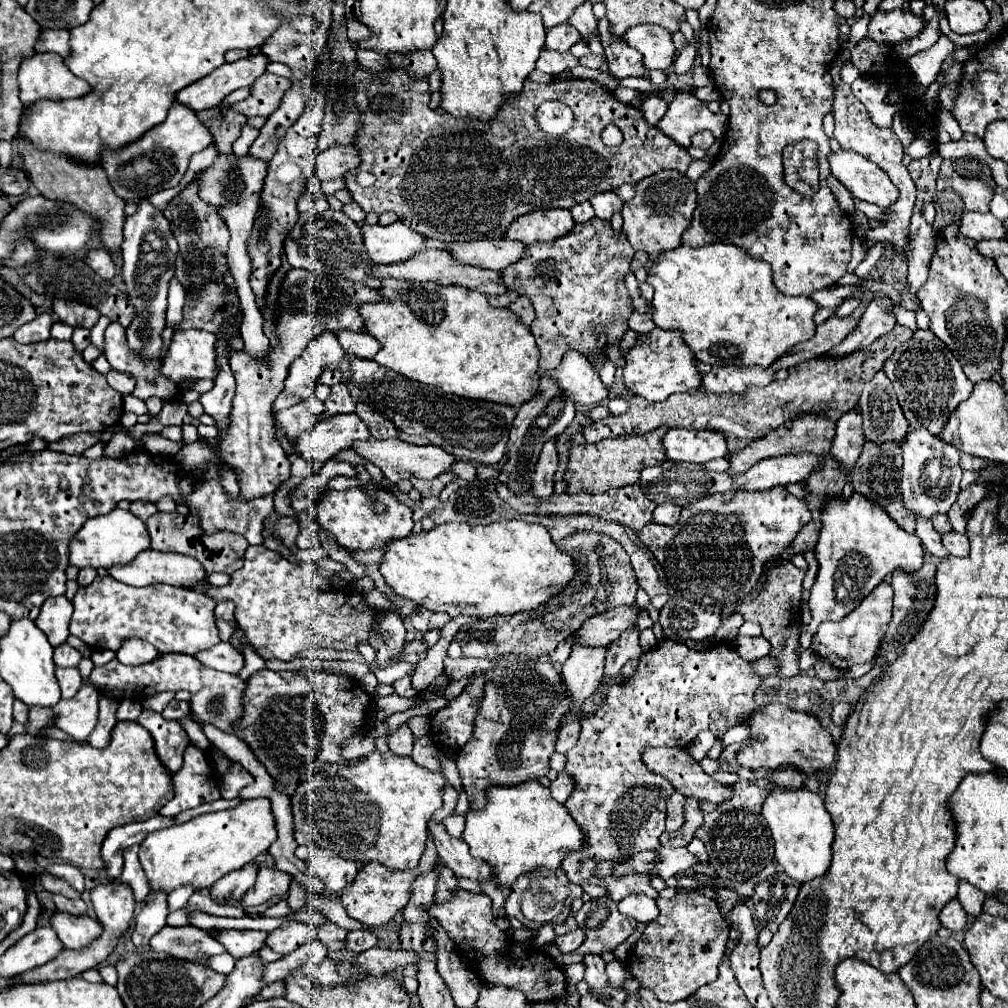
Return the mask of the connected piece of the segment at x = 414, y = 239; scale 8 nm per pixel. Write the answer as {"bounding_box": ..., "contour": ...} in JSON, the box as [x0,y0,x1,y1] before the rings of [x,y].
{"bounding_box":[364,221,426,265],"contour":[[[396,221],[388,227],[366,225],[364,229],[364,247],[370,259],[376,265],[396,265],[404,263],[426,249],[426,237],[418,231],[412,231],[408,225]]]}

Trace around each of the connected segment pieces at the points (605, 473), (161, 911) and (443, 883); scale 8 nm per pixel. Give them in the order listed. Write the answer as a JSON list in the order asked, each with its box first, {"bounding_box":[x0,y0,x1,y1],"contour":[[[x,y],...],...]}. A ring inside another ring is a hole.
[{"bounding_box":[564,427,666,495],"contour":[[[660,427],[660,429],[656,429],[652,433],[644,433],[644,435],[620,435],[614,439],[602,439],[598,443],[572,445],[570,455],[568,455],[568,469],[564,473],[566,493],[596,495],[596,493],[606,493],[608,489],[614,489],[614,487],[638,483],[640,471],[644,467],[660,465],[662,461],[666,461],[664,447],[662,447],[664,433],[666,433],[666,429]]]},{"bounding_box":[132,895,166,951],"contour":[[[156,895],[156,899],[146,899],[146,905],[136,915],[136,929],[132,933],[132,943],[140,951],[150,949],[150,939],[166,925],[166,895]]]},{"bounding_box":[434,865,458,899],"contour":[[[440,865],[438,869],[438,885],[436,885],[436,895],[434,899],[448,899],[448,895],[452,895],[454,889],[458,889],[456,877],[452,875],[452,871],[446,865]]]}]

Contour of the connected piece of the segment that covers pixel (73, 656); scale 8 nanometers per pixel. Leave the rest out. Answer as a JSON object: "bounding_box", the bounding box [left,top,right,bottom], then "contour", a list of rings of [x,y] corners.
{"bounding_box":[54,643,82,667],"contour":[[[62,643],[54,649],[54,663],[60,667],[76,667],[80,659],[82,659],[82,653],[70,647],[68,643]]]}

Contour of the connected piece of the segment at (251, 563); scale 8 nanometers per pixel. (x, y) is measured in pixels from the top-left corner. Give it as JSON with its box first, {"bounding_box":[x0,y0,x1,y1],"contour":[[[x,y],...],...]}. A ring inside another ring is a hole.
{"bounding_box":[204,545,380,661],"contour":[[[250,545],[244,553],[244,567],[230,575],[230,583],[224,587],[214,587],[210,583],[204,585],[204,593],[214,599],[232,599],[236,603],[234,619],[244,631],[246,643],[262,657],[262,659],[278,659],[292,661],[306,649],[334,649],[334,651],[358,651],[360,643],[368,643],[372,629],[380,623],[380,611],[366,603],[360,593],[350,595],[348,591],[314,591],[302,585],[302,571],[298,565],[292,565],[276,551],[266,549],[264,545]]]}

